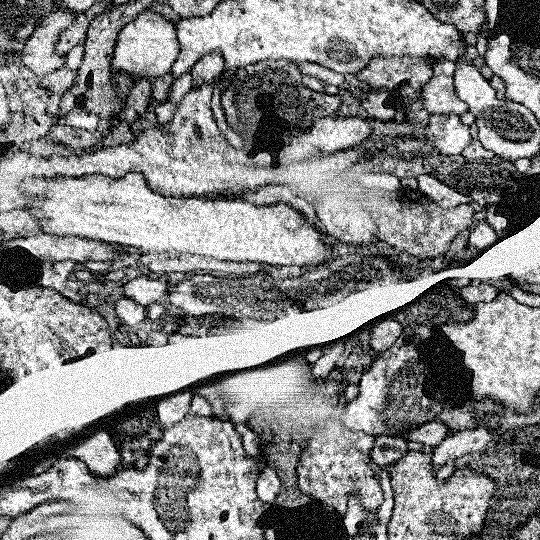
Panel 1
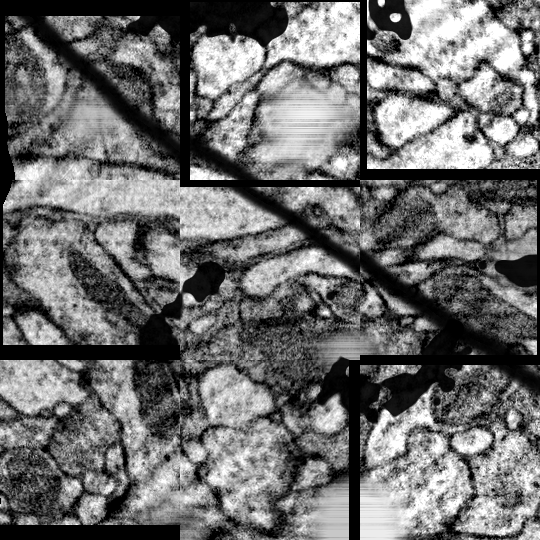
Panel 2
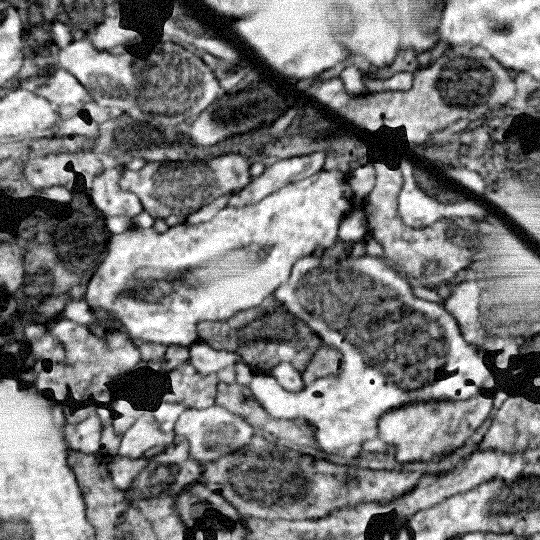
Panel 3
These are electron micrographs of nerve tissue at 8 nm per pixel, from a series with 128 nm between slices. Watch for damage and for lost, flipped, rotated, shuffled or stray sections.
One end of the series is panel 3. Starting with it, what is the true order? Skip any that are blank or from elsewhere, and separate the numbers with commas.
3, 2, 1

